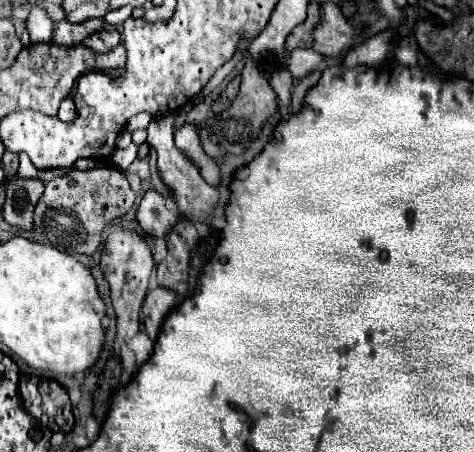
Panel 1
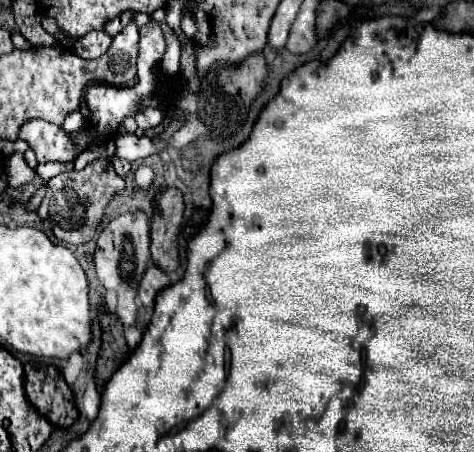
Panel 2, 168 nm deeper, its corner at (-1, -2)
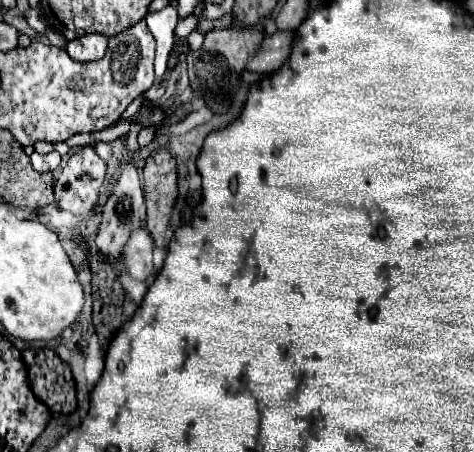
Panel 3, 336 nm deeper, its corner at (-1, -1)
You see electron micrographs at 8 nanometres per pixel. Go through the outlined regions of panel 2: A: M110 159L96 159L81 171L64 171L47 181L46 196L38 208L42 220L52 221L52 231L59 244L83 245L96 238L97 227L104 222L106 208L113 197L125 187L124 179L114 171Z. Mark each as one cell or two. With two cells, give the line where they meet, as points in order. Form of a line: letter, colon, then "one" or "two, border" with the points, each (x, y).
A: one

